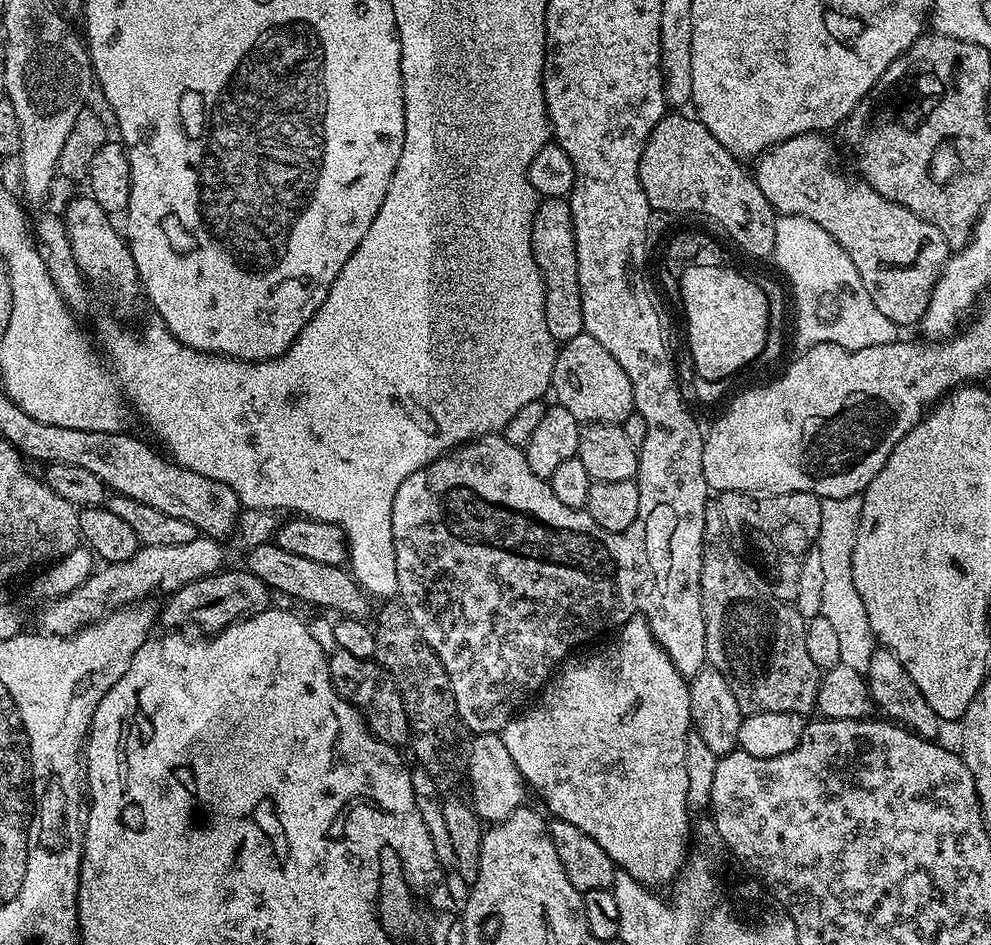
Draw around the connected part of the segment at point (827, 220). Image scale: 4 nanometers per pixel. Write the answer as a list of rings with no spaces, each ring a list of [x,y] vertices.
[[[807,132],[776,144],[766,152],[761,152],[755,161],[755,164],[757,163],[756,172],[754,171],[755,182],[779,215],[810,218],[810,222],[818,222],[818,226],[822,226],[826,234],[836,239],[854,262],[866,286],[866,294],[874,298],[874,306],[878,306],[878,310],[886,314],[890,322],[897,326],[919,325],[920,319],[926,314],[926,306],[930,306],[930,294],[945,264],[948,263],[950,249],[946,238],[938,227],[926,222],[918,214],[906,210],[906,206],[887,200],[885,196],[875,192],[869,184],[863,182],[852,184],[850,177],[835,172],[828,165],[828,159],[832,156],[828,138],[827,135],[818,132]]]

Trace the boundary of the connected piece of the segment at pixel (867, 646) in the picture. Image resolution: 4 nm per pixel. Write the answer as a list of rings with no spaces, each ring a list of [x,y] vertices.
[[[862,495],[846,498],[821,499],[822,526],[818,530],[815,548],[822,558],[824,581],[822,610],[820,615],[830,621],[830,626],[838,634],[838,647],[842,649],[840,663],[854,670],[867,673],[878,641],[870,630],[870,618],[866,618],[866,606],[854,586],[854,542],[858,542],[858,526],[862,518]]]

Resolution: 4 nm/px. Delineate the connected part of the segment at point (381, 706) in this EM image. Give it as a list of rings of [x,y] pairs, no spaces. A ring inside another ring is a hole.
[[[336,650],[328,657],[328,669],[332,685],[336,687],[340,697],[360,709],[360,714],[373,736],[393,746],[409,743],[408,715],[402,702],[402,694],[396,689],[392,677],[376,663],[375,659],[359,660],[354,658],[354,654]]]

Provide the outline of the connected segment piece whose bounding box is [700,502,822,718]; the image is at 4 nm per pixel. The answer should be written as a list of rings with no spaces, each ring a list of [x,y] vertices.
[[[709,502],[704,515],[704,565],[700,589],[702,614],[706,626],[706,660],[726,678],[726,686],[734,693],[744,716],[763,712],[789,712],[808,718],[817,711],[816,699],[820,689],[822,669],[810,662],[806,651],[806,622],[802,614],[788,602],[760,589],[762,583],[755,567],[734,547],[734,541],[724,525],[719,503]]]

